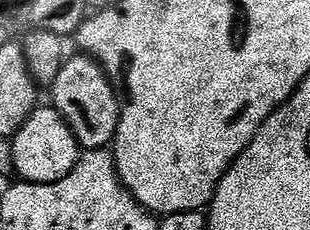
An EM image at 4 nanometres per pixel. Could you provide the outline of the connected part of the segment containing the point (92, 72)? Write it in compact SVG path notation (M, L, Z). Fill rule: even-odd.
M69 55L65 59L62 70L58 70L58 78L54 78L54 82L50 85L52 92L50 104L68 123L81 149L99 152L107 149L116 139L122 100L118 95L117 85L109 80L99 62L90 56L75 55Z

